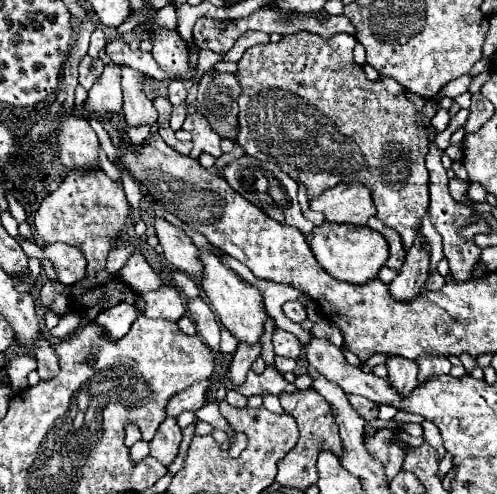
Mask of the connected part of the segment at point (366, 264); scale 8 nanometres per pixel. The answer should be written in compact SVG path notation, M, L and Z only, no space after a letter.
M324 221L320 227L314 227L310 249L326 273L354 285L364 285L374 279L388 259L388 243L374 229L358 225L340 225L330 221Z

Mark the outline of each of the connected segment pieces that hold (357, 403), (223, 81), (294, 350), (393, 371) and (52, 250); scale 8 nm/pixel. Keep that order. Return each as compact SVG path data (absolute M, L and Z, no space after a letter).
M348 395L348 401L364 419L374 419L378 415L378 405L372 405L372 401L368 401L366 397Z
M206 71L198 83L198 103L206 109L206 119L220 137L236 139L238 97L240 83L236 83L236 73Z
M276 329L274 331L272 345L274 345L274 353L276 355L284 355L284 357L298 359L300 351L302 351L298 337L294 333L290 333L290 331L284 331L284 329Z
M392 355L386 361L386 369L388 369L386 379L392 385L392 389L396 389L396 393L400 393L400 397L408 397L408 393L412 393L412 389L416 389L418 365L414 361Z
M52 243L52 245L46 245L42 251L44 251L44 257L56 269L58 281L72 285L74 281L80 281L84 277L86 259L76 247L66 243Z

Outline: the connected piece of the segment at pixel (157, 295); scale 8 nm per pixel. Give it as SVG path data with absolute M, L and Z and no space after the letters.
M162 285L156 291L142 293L142 301L144 301L144 315L148 315L150 319L162 317L162 319L178 321L186 313L178 289L170 285Z

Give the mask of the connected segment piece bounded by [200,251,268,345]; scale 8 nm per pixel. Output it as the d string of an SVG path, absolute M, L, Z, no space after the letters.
M202 251L200 259L204 263L202 289L208 295L210 307L214 305L212 309L220 317L222 325L238 339L238 343L248 343L248 345L258 343L260 337L262 337L262 333L264 333L264 323L268 319L260 291L254 285L246 283L242 277L238 277L230 267L226 267L216 253Z

